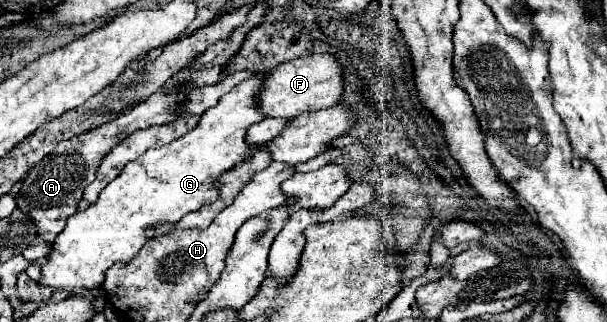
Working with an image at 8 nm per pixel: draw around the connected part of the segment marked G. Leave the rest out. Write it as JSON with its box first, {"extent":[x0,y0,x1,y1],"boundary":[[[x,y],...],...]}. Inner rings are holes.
{"extent":[41,77,261,295],"boundary":[[[251,77],[247,81],[241,81],[235,89],[231,89],[227,95],[219,99],[219,103],[205,113],[197,127],[183,137],[175,139],[173,143],[157,149],[149,149],[141,159],[131,161],[125,165],[121,175],[113,179],[97,197],[95,203],[91,203],[85,211],[77,211],[75,215],[69,217],[67,227],[63,233],[55,237],[51,243],[51,253],[49,253],[49,263],[41,267],[41,287],[51,287],[53,293],[63,293],[63,295],[79,295],[79,291],[93,291],[99,289],[105,281],[105,271],[113,267],[115,263],[127,265],[137,251],[149,241],[145,237],[145,229],[153,225],[153,221],[179,221],[183,215],[201,209],[203,205],[211,205],[217,201],[217,177],[233,165],[245,161],[249,157],[249,145],[245,143],[245,133],[253,123],[259,123],[261,111],[257,109],[257,89],[261,89],[261,77]]]}

